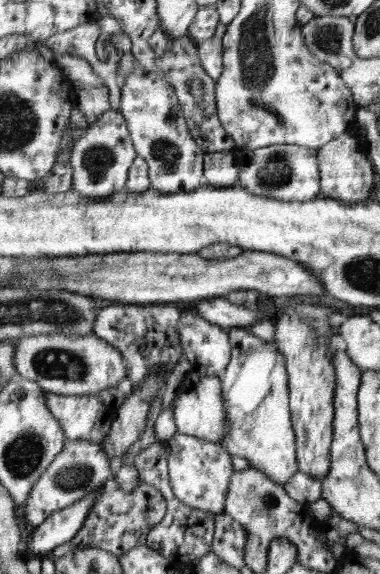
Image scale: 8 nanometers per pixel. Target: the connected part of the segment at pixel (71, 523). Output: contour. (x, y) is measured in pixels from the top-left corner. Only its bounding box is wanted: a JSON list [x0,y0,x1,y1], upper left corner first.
[26,486,103,555]

